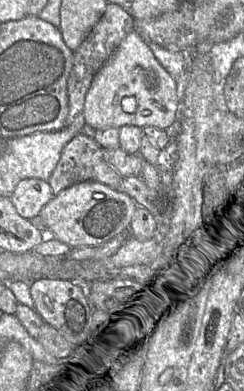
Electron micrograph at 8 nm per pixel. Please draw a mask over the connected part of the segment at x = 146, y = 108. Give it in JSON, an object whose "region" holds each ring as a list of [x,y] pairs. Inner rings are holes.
{"region":[[[136,29],[121,41],[95,75],[84,102],[85,122],[95,130],[125,125],[172,130],[179,123],[180,111],[179,80],[160,64]],[[127,96],[133,96],[137,101],[137,109],[133,113],[123,108],[123,100]]]}

